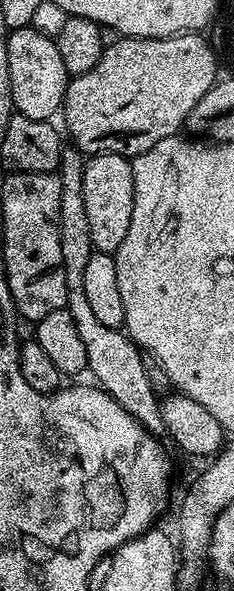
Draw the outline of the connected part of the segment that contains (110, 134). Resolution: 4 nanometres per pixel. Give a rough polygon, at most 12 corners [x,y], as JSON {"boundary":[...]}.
{"boundary":[[200,33],[117,38],[62,108],[85,156],[177,134],[216,84]]}

